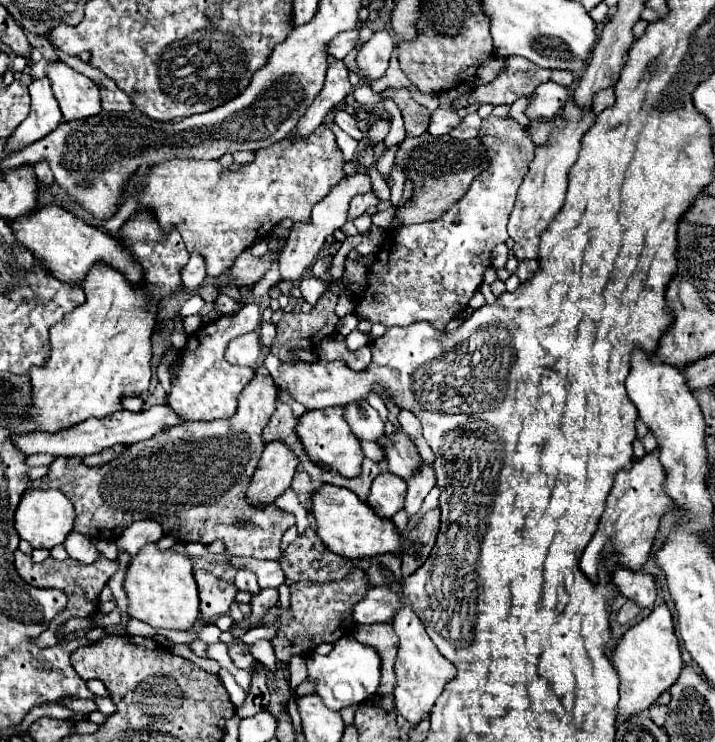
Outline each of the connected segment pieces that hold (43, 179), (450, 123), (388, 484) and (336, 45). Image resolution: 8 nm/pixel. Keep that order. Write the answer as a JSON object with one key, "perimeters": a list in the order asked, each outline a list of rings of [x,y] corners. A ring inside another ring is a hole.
{"perimeters":[[[[37,162],[37,166],[35,166],[35,174],[37,174],[37,178],[39,178],[39,182],[43,184],[43,186],[49,186],[51,182],[53,182],[53,172],[51,172],[51,168],[49,168],[49,162]]],[[[435,110],[431,114],[431,124],[429,124],[429,132],[433,136],[443,136],[449,134],[453,128],[457,128],[461,124],[461,118],[457,116],[457,112],[447,112],[447,110]]],[[[383,472],[375,478],[367,504],[375,510],[375,514],[391,518],[403,508],[405,494],[407,494],[407,482],[391,472]]],[[[353,28],[353,30],[347,30],[347,32],[341,32],[337,34],[333,40],[331,40],[331,46],[329,46],[329,54],[343,60],[347,56],[347,52],[351,52],[355,46],[357,46],[357,40],[359,40],[359,30]]]]}

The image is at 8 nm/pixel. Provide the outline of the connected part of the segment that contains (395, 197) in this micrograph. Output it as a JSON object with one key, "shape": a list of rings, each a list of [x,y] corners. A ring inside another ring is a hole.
{"shape":[[[393,166],[393,172],[391,172],[391,180],[387,180],[389,182],[389,186],[391,186],[391,202],[397,206],[399,202],[401,202],[401,198],[403,198],[403,186],[405,186],[405,174],[401,172],[401,168],[397,168],[397,166]]]}

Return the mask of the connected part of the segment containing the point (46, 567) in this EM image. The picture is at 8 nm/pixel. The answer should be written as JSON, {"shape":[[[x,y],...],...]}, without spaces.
{"shape":[[[15,550],[15,568],[17,568],[19,576],[21,576],[27,584],[31,584],[31,586],[35,586],[35,588],[59,588],[59,590],[63,590],[63,592],[67,594],[67,606],[57,614],[57,618],[53,618],[53,622],[49,624],[49,630],[43,632],[41,636],[33,638],[33,642],[35,642],[37,646],[53,646],[53,644],[57,644],[57,642],[61,640],[61,636],[57,636],[55,632],[57,632],[57,628],[59,628],[65,620],[69,620],[69,618],[73,618],[73,616],[89,616],[89,614],[93,614],[93,612],[97,610],[99,592],[103,590],[103,586],[107,584],[107,580],[117,572],[119,562],[117,562],[117,560],[109,560],[109,558],[105,558],[105,556],[101,554],[93,564],[81,564],[79,560],[73,560],[73,558],[67,558],[67,560],[63,560],[63,562],[53,560],[53,558],[47,558],[45,562],[35,564],[35,562],[31,560],[31,556],[27,556],[27,554]]]}

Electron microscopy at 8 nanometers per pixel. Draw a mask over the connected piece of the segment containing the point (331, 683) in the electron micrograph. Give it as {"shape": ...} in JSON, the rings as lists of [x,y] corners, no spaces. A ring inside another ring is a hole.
{"shape":[[[353,636],[339,638],[327,656],[313,652],[307,658],[307,680],[313,682],[315,688],[331,688],[331,704],[337,704],[337,710],[371,698],[377,690],[379,678],[381,662],[377,652],[371,646],[357,642]]]}

